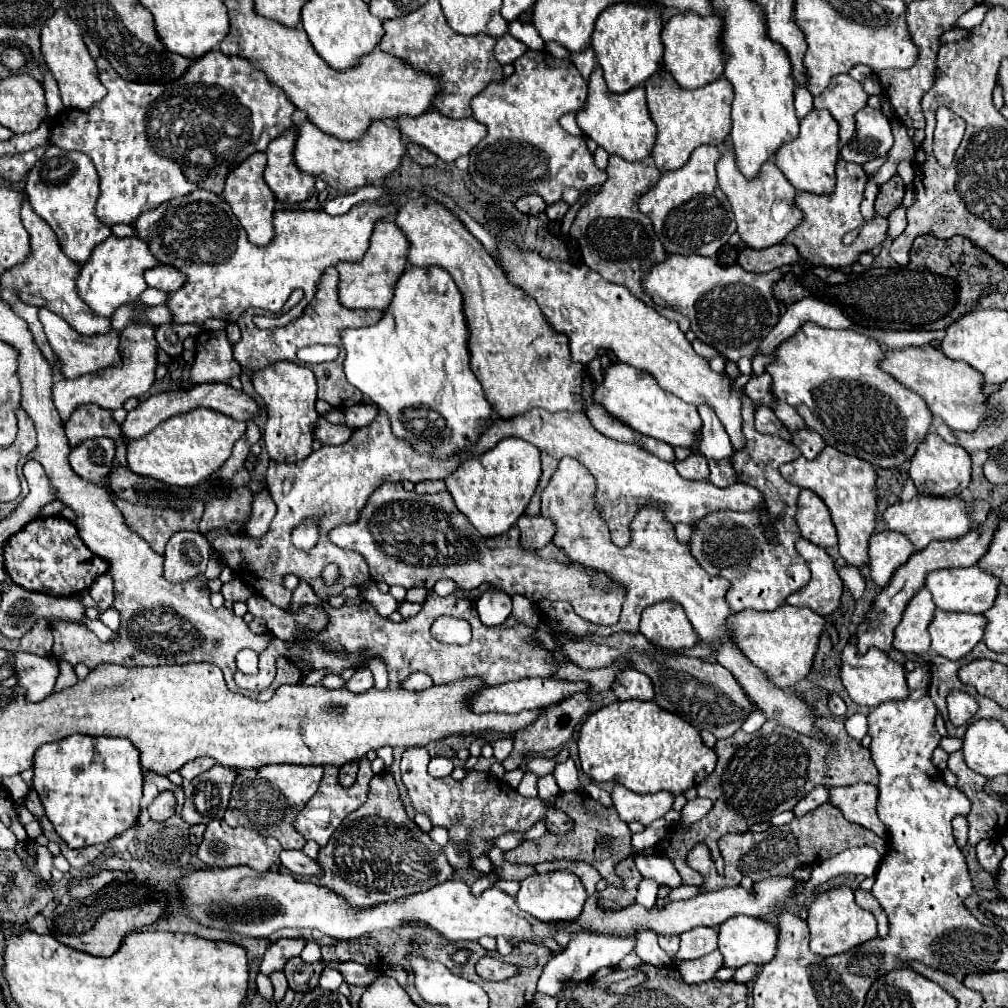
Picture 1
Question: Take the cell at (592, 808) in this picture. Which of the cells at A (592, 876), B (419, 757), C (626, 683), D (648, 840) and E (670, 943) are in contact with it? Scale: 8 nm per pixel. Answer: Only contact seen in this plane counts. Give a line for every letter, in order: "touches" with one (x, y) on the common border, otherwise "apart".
A: touches (573, 860)
B: touches (568, 816)
C: apart
D: touches (631, 842)
E: apart

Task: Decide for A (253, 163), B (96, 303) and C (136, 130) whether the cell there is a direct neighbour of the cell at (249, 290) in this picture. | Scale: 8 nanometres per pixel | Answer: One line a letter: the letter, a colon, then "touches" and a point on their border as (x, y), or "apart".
A: touches (244, 228)
B: touches (148, 247)
C: touches (178, 197)

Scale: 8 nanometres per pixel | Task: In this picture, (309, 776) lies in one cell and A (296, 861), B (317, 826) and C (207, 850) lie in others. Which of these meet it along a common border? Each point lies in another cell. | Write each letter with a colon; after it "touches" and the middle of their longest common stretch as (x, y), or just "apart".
A: touches (292, 849)
B: touches (304, 807)
C: touches (254, 830)

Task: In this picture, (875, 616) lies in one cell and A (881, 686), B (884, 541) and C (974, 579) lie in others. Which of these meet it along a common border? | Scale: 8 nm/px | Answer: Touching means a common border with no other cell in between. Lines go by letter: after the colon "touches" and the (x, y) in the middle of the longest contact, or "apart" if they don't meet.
A: touches (868, 649)
B: touches (900, 566)
C: touches (947, 568)

